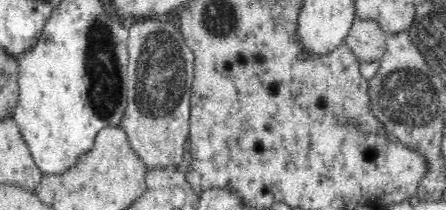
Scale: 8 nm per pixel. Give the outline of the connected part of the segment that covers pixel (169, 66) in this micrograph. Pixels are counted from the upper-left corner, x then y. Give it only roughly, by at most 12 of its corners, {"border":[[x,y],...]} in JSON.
{"border":[[156,16],[127,27],[120,125],[147,171],[189,137],[193,50]]}

